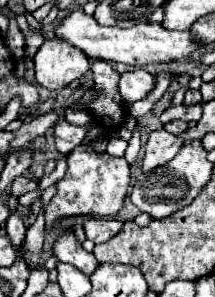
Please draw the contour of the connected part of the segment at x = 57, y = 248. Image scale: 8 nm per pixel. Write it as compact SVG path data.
M71 230L63 232L57 236L57 240L53 242L53 256L61 262L69 262L75 268L79 268L85 276L89 276L95 268L97 268L97 258L87 252L75 238L75 234Z

